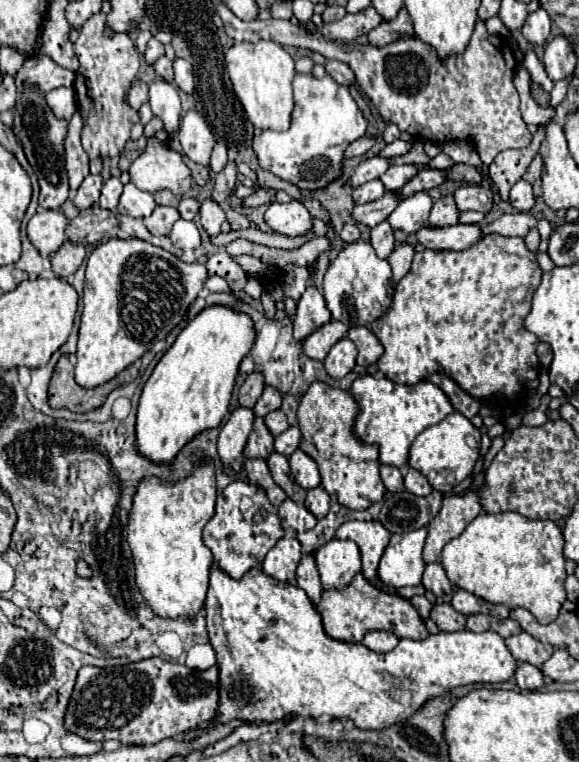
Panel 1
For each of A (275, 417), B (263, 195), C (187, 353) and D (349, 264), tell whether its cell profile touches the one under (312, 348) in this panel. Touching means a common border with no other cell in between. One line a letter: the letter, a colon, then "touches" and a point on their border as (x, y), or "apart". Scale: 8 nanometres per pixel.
A: apart
B: apart
C: apart
D: touches (340, 321)

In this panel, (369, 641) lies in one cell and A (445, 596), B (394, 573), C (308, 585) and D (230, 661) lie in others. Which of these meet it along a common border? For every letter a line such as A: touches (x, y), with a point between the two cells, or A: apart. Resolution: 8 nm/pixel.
A: apart
B: apart
C: apart
D: touches (379, 652)

